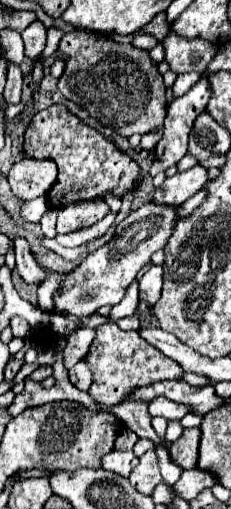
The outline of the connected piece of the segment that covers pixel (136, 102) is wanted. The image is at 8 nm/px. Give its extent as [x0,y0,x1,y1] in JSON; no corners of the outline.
[58,30,166,136]

